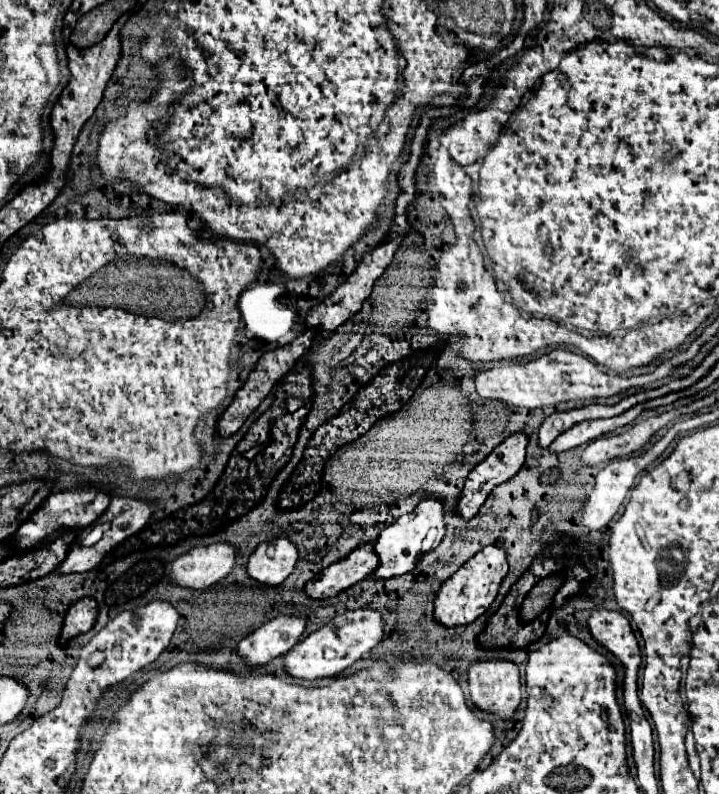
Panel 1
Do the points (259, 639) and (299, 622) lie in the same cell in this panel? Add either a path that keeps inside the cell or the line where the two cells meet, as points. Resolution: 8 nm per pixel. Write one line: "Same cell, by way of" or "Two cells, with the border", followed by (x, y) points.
Same cell, by way of (270, 629)

